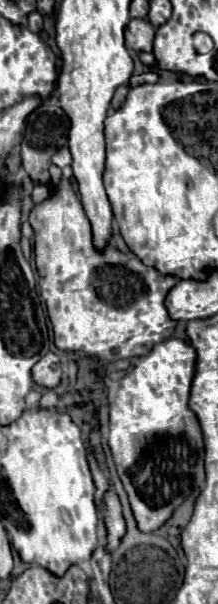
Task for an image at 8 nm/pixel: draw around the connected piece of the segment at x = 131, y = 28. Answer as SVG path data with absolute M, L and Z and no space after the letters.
M131 19L125 31L125 47L131 51L151 51L155 29L147 19Z

